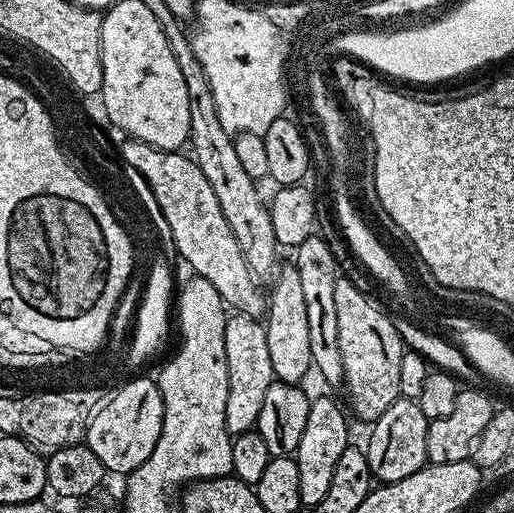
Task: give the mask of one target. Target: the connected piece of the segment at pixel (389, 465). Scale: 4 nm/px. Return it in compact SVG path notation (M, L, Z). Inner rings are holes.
M398 397L377 421L372 422L369 433L369 445L365 449L369 469L373 473L374 482L390 485L399 483L399 479L407 479L407 475L415 475L415 471L426 468L428 419L411 397Z

